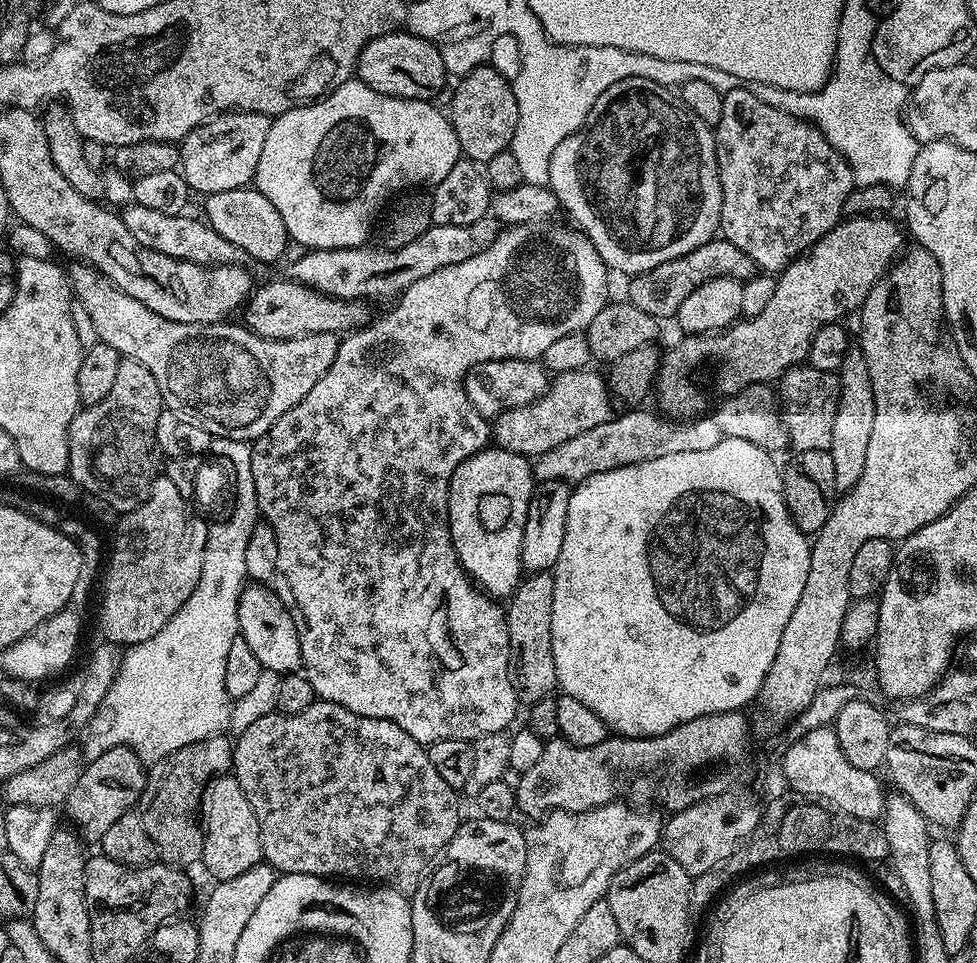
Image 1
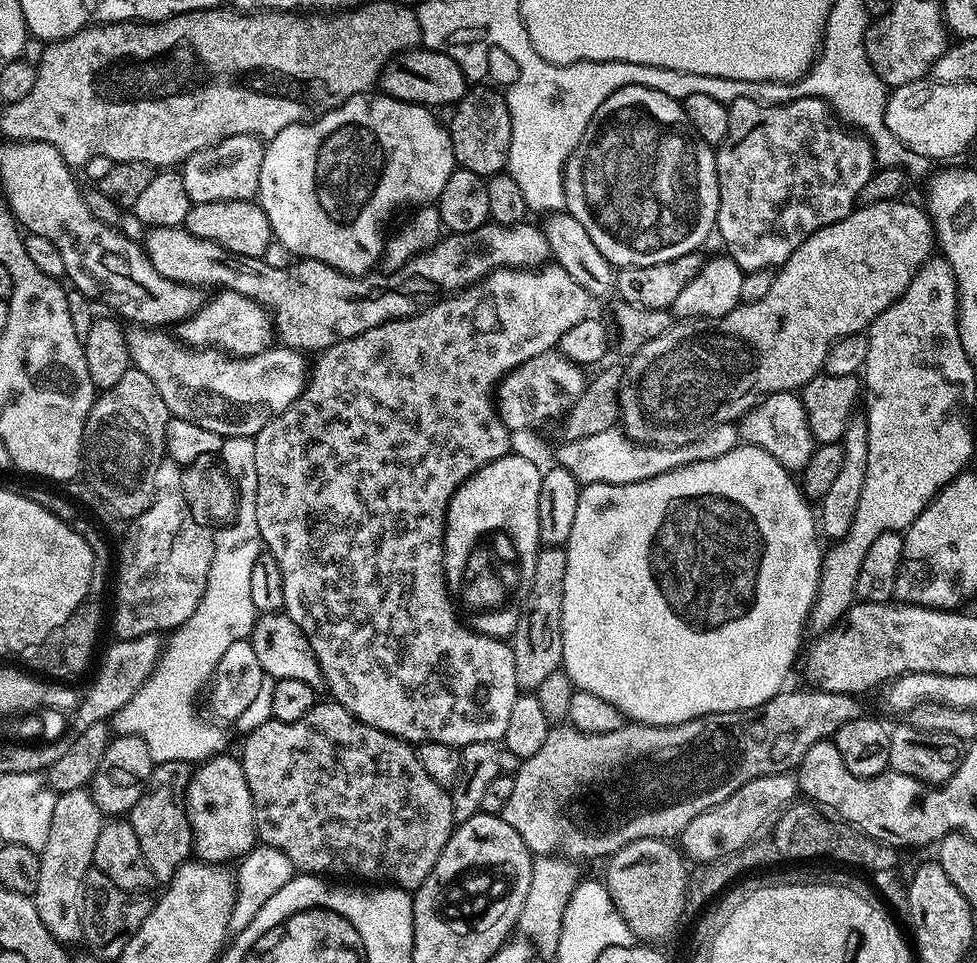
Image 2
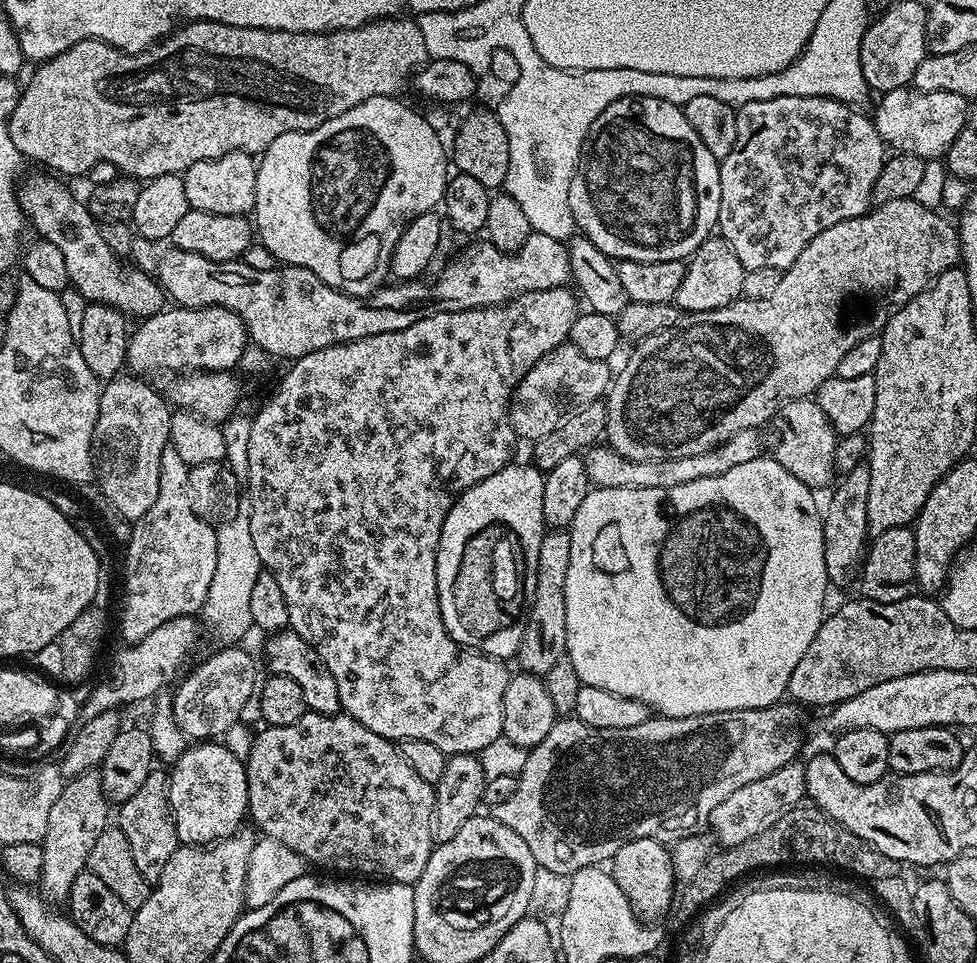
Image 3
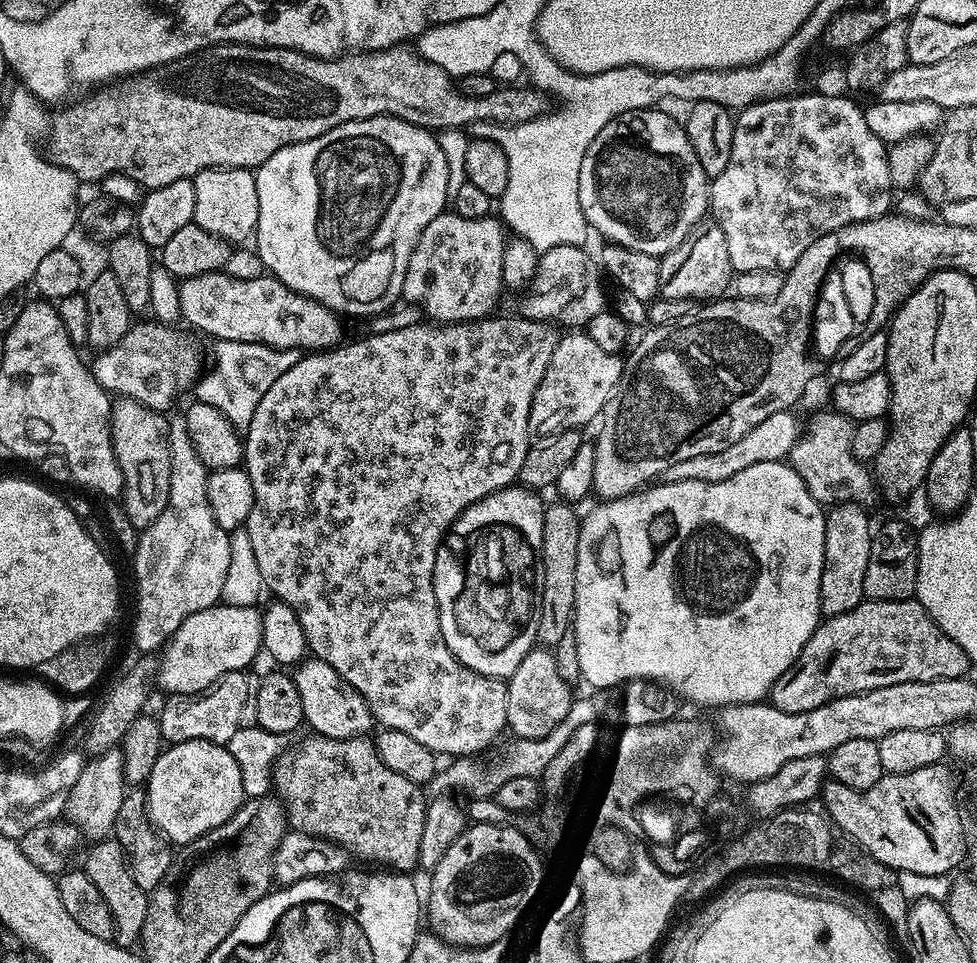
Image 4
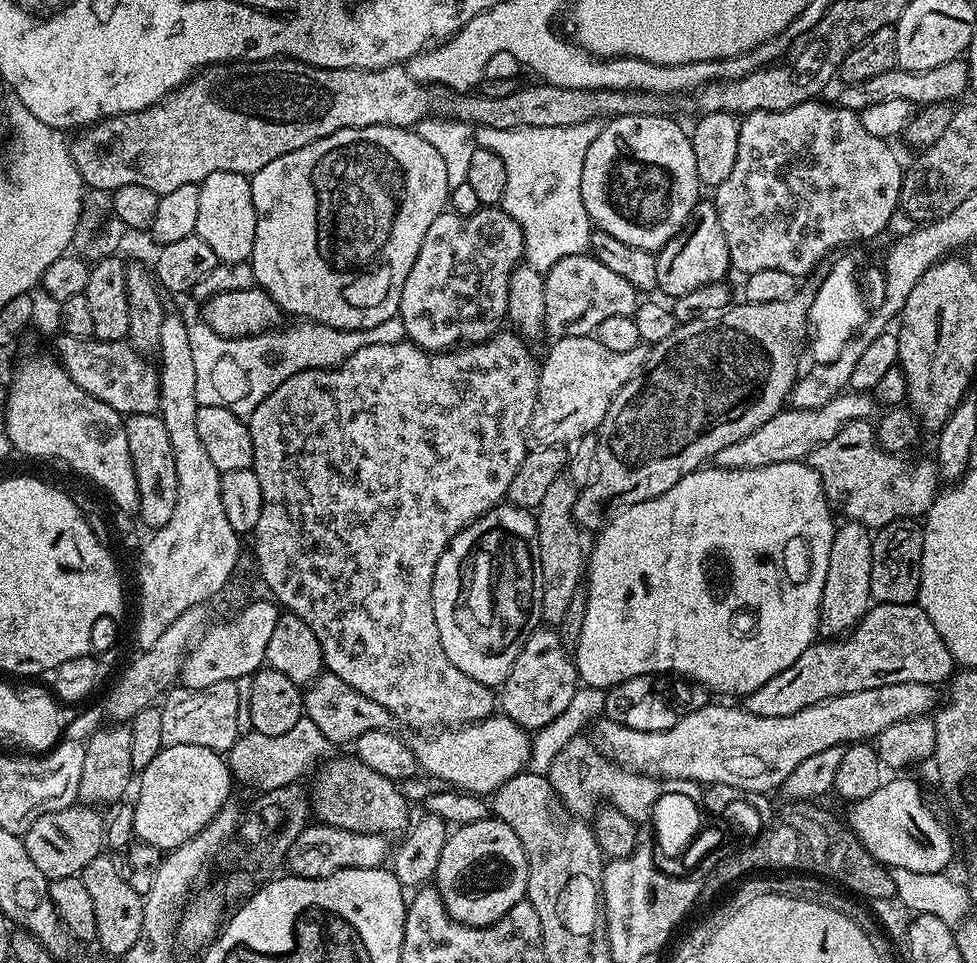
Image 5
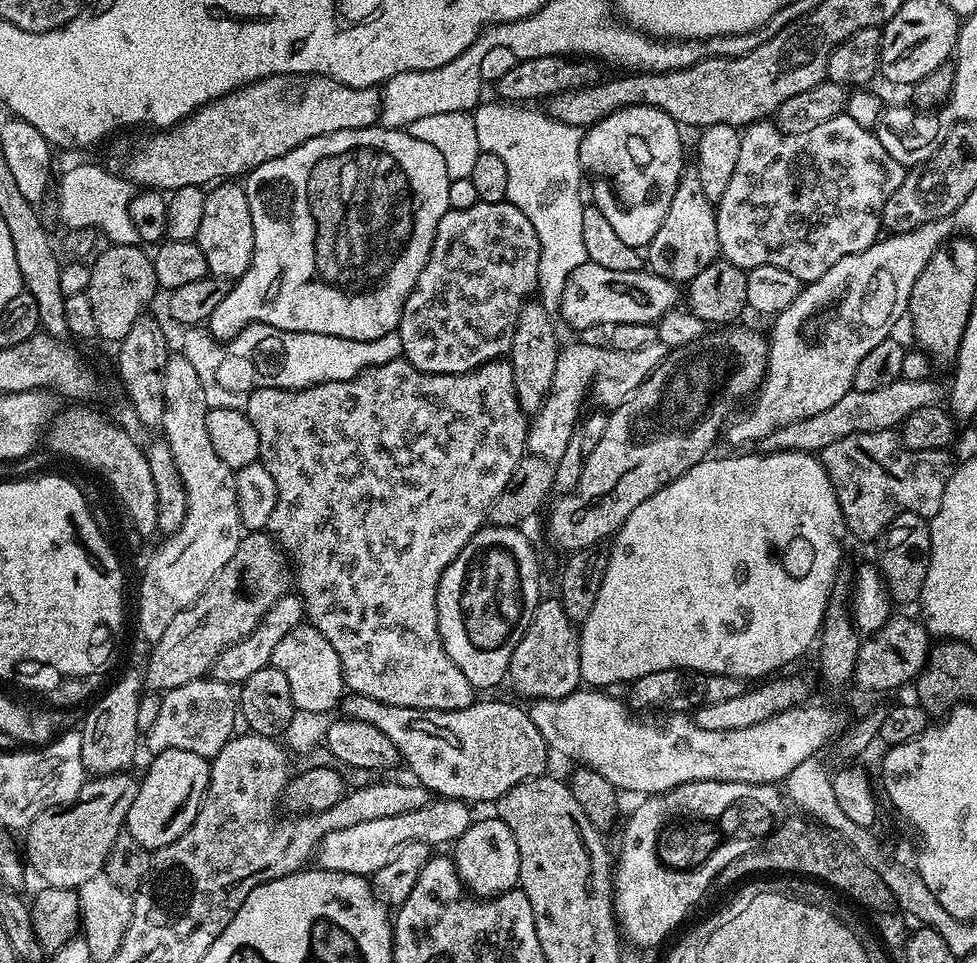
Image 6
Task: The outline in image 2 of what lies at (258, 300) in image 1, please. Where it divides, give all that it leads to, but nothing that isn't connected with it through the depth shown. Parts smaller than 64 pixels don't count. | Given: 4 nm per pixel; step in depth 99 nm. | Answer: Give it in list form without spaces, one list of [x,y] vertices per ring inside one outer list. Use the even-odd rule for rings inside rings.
[[[220,290],[217,296],[205,299],[200,309],[188,320],[175,325],[174,332],[184,343],[196,348],[219,348],[230,356],[262,354],[274,344],[274,320],[268,308],[246,294]]]

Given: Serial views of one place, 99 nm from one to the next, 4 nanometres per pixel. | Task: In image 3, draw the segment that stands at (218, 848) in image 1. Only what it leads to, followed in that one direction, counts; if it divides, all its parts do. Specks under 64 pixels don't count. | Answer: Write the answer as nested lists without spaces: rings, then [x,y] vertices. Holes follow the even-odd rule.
[[[196,742],[185,747],[168,772],[168,804],[172,807],[172,817],[176,819],[176,833],[181,845],[203,846],[234,835],[248,816],[248,770],[245,761],[235,757],[220,742]]]

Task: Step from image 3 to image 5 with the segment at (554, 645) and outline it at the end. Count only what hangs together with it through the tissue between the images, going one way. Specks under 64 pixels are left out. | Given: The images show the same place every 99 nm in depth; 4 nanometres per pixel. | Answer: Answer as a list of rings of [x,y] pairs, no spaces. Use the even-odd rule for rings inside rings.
[[[566,476],[550,482],[541,502],[534,509],[538,550],[542,566],[542,610],[541,621],[548,626],[557,626],[569,609],[570,600],[582,584],[586,572],[586,544],[580,541],[582,529],[572,511],[579,496],[579,489]]]

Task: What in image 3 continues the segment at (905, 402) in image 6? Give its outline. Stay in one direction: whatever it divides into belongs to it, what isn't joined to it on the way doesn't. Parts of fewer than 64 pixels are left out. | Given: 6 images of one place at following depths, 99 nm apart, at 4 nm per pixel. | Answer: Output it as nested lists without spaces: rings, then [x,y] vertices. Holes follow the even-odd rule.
[[[754,428],[738,430],[738,434],[726,438],[726,442],[702,454],[690,454],[690,458],[634,462],[622,458],[613,448],[593,446],[583,453],[582,459],[585,470],[588,472],[588,479],[593,485],[602,488],[669,488],[670,486],[682,486],[682,482],[694,482],[697,478],[726,474],[726,470],[731,470],[734,466],[742,466],[742,462],[750,462],[758,458],[762,454],[760,434]]]

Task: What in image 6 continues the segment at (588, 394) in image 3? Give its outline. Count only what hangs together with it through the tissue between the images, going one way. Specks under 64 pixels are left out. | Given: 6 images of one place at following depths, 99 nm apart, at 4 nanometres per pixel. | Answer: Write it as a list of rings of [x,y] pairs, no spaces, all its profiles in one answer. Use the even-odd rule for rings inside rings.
[[[659,342],[642,346],[642,350],[629,352],[617,352],[608,346],[599,348],[596,344],[576,344],[568,349],[565,347],[557,358],[557,370],[554,372],[549,394],[539,412],[531,417],[527,451],[543,460],[558,461],[565,453],[566,446],[569,446],[571,436],[578,430],[580,407],[596,379],[596,392],[600,395],[601,402],[612,406],[628,399],[664,359],[666,349]]]

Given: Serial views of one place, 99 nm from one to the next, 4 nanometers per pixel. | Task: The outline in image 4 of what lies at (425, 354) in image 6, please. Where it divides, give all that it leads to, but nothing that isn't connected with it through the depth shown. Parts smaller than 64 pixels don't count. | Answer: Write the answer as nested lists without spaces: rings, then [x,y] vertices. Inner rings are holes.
[[[445,210],[422,230],[410,262],[406,266],[406,278],[402,282],[401,297],[406,301],[417,300],[431,319],[436,322],[463,322],[483,320],[493,315],[492,299],[505,287],[502,276],[502,256],[506,235],[500,230],[501,221],[495,215],[482,218],[462,218],[456,212]]]

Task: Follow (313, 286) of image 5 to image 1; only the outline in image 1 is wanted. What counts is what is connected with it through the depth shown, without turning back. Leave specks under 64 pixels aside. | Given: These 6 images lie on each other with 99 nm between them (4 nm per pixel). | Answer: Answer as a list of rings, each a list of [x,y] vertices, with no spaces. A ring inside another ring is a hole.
[[[359,78],[347,80],[327,96],[272,120],[262,158],[258,158],[254,186],[278,210],[289,237],[295,243],[297,240],[301,249],[359,248],[390,198],[417,186],[442,182],[454,162],[462,158],[451,119],[434,105],[426,100],[378,94]]]

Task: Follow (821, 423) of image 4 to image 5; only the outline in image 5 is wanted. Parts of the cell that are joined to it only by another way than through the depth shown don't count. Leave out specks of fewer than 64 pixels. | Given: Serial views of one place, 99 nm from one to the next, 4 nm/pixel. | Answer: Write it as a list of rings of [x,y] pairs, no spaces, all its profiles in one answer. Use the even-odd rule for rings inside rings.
[[[857,420],[855,424],[847,424],[838,436],[830,438],[830,442],[815,448],[806,460],[820,475],[829,505],[839,515],[841,512],[849,521],[856,521],[869,530],[875,530],[895,520],[923,517],[941,491],[940,474],[936,471],[936,465],[931,459],[916,460],[913,464],[907,464],[904,458],[903,455],[890,453],[877,444],[869,421]]]

